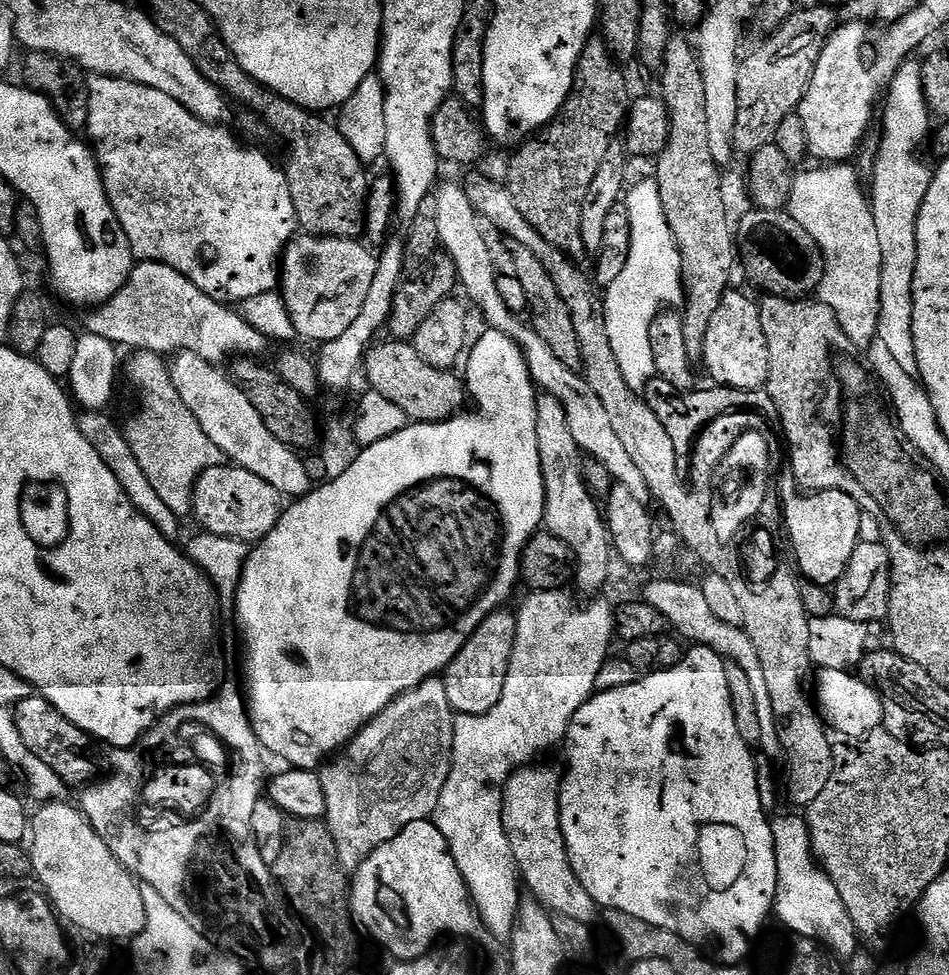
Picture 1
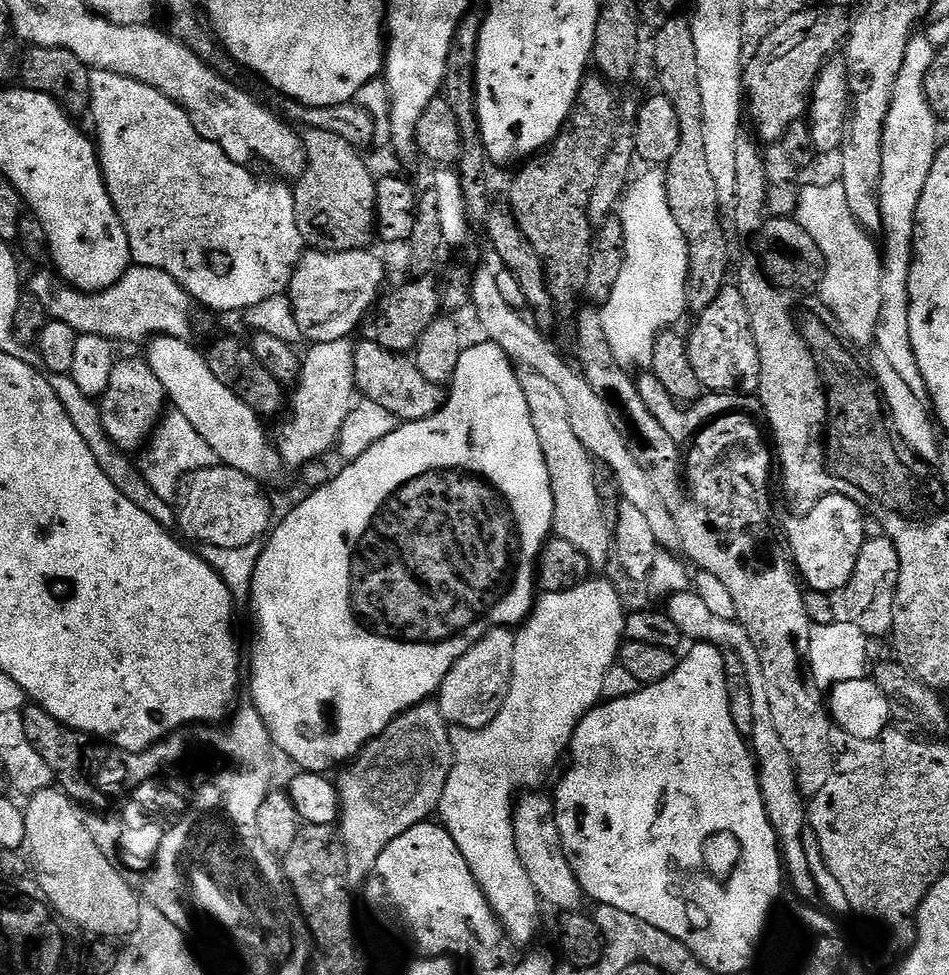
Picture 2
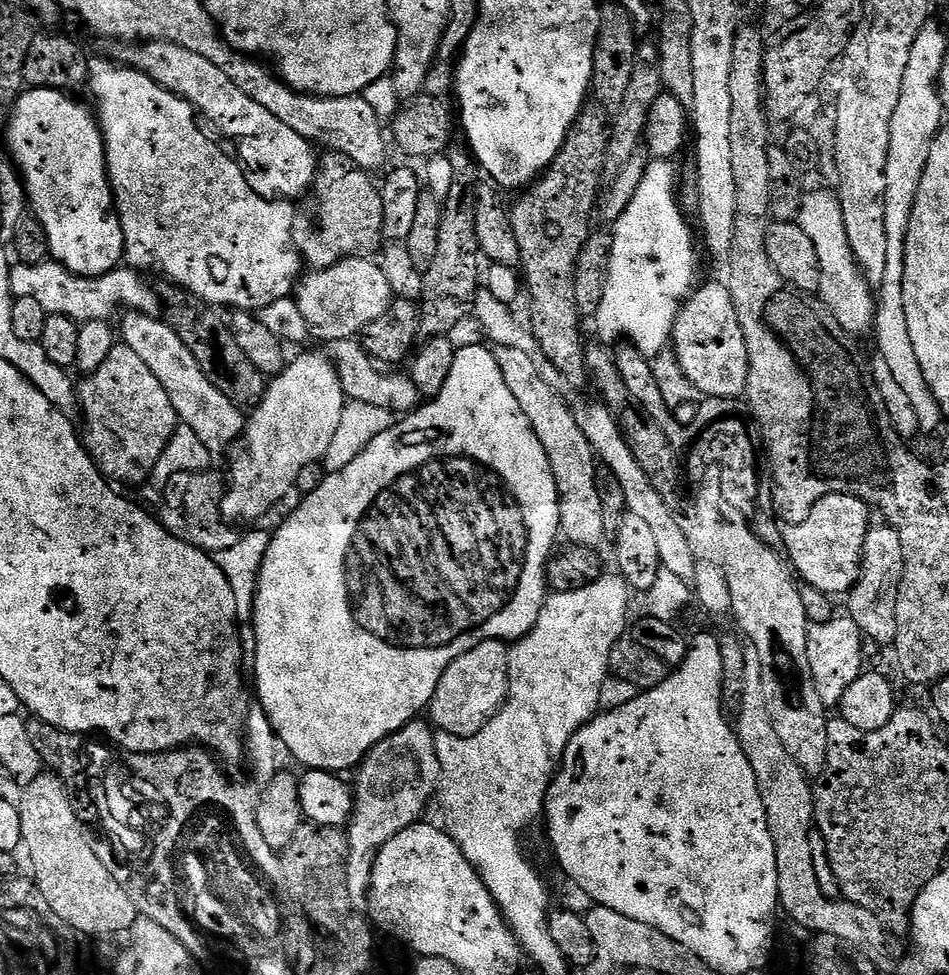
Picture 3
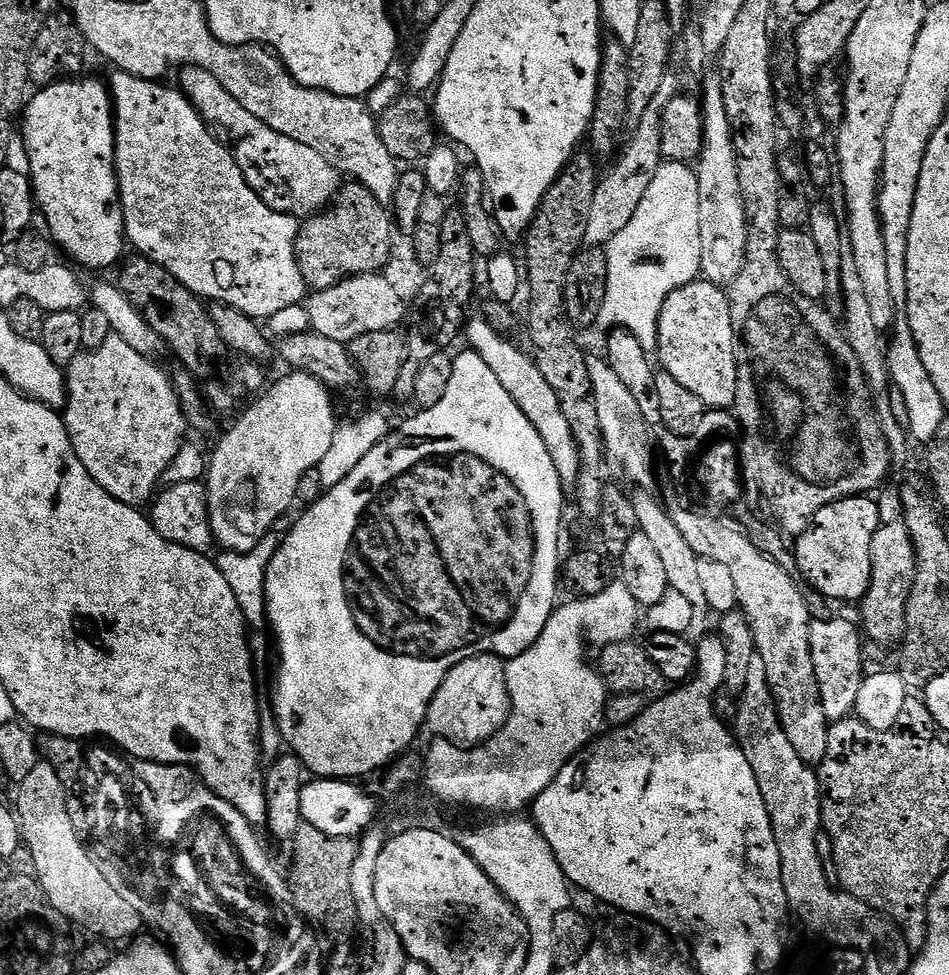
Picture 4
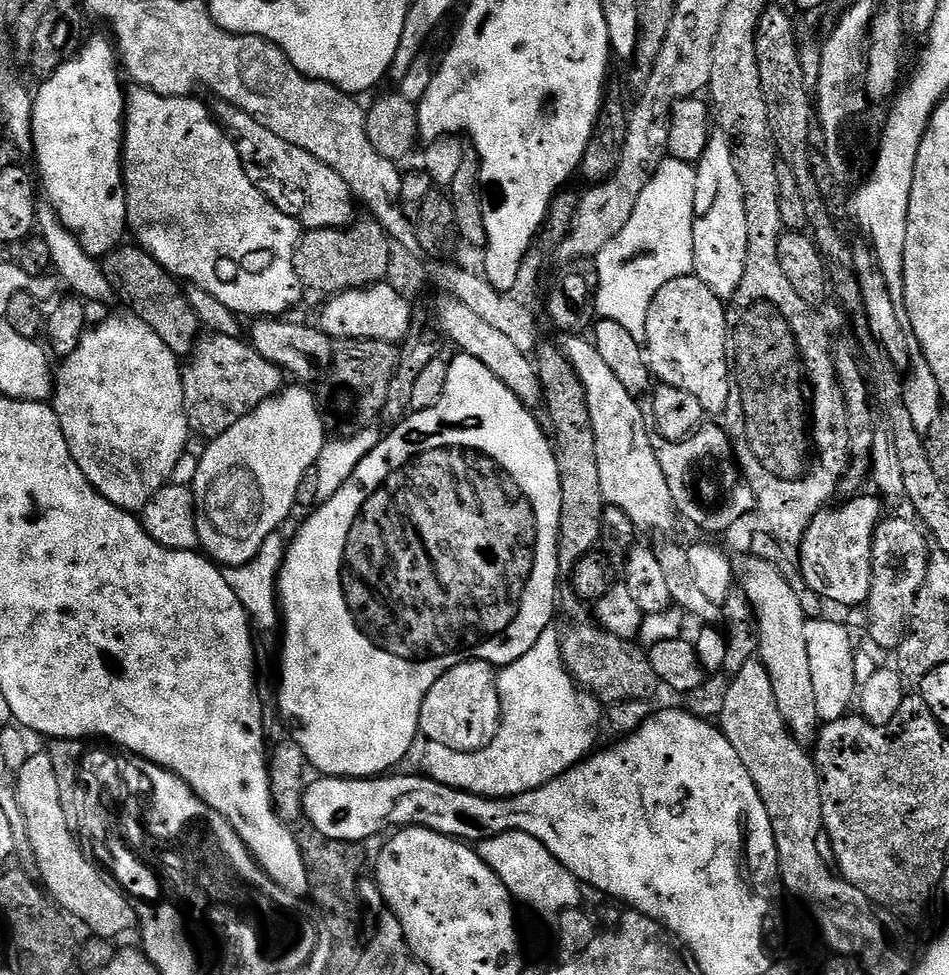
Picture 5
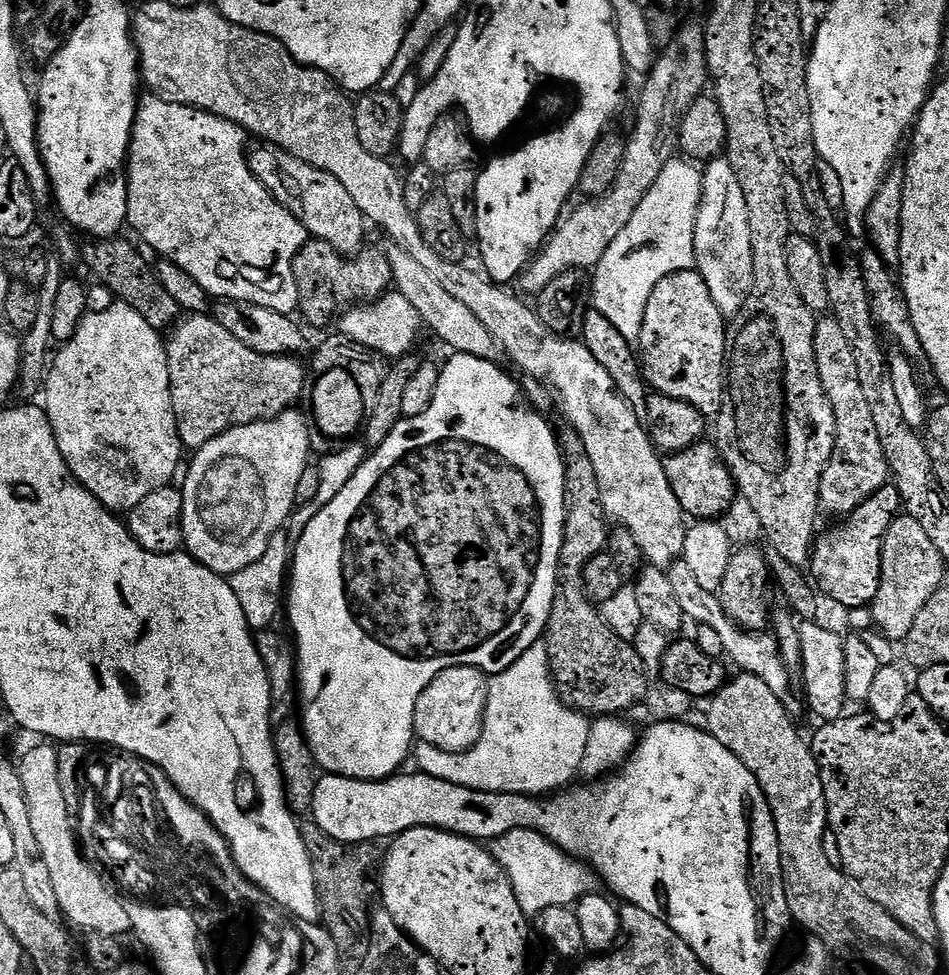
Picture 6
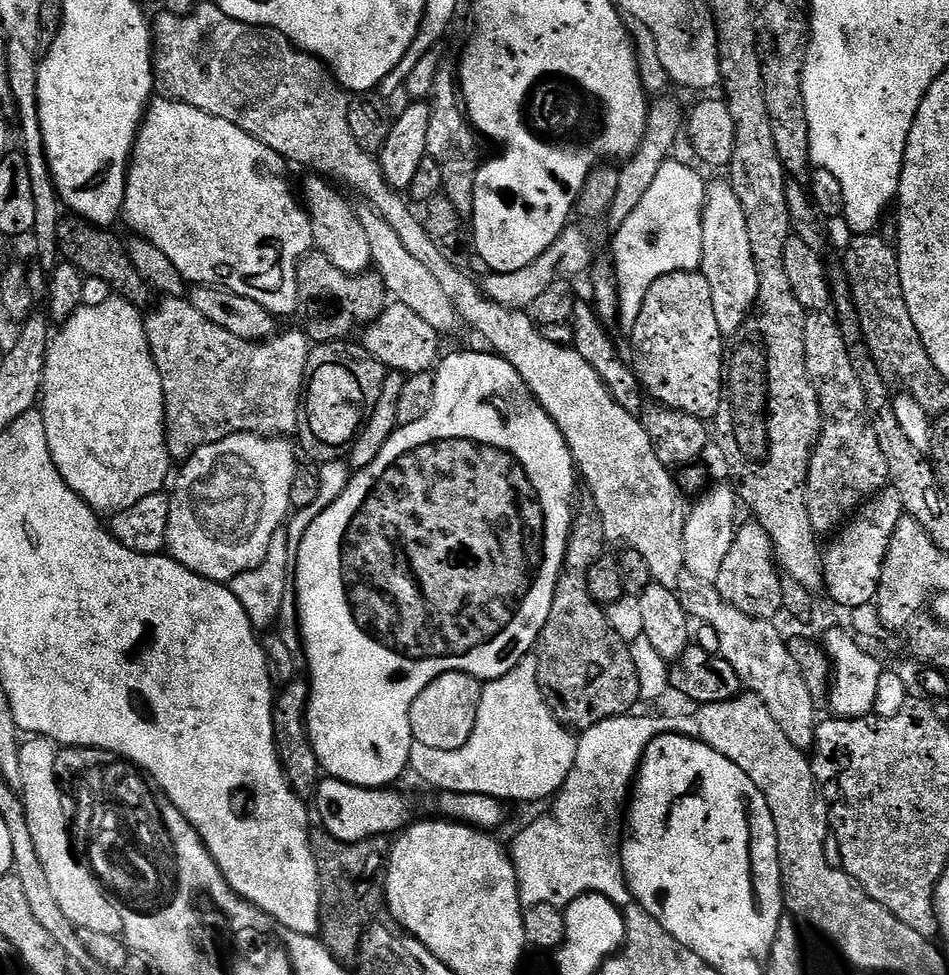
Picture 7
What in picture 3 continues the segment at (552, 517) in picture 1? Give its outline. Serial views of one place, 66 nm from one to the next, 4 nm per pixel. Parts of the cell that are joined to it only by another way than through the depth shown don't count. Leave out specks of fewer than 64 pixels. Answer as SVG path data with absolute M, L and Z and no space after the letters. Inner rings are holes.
M509 348L495 349L496 361L502 370L502 378L506 378L506 386L514 398L518 398L518 406L522 406L522 414L530 422L538 442L542 442L542 450L546 450L546 458L550 462L550 470L554 474L554 482L558 490L560 503L560 531L568 544L577 544L597 549L606 539L604 535L604 519L602 518L602 498L598 498L596 470L598 461L590 442L586 442L586 434L578 430L578 422L572 413L569 401L557 388L550 386L542 374L538 374L538 366L530 354L522 354L522 350Z

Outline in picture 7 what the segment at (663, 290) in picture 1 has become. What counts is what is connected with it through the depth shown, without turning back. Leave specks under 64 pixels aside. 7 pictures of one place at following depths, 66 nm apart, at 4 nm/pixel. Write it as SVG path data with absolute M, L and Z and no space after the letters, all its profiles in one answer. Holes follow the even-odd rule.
M670 158L658 170L658 178L646 190L642 202L634 206L634 214L626 218L615 229L616 241L612 244L610 259L616 266L616 285L620 295L620 315L618 324L624 330L630 330L638 322L638 314L642 314L642 302L646 302L646 290L658 282L666 274L675 272L695 272L702 262L702 214L704 213L704 193L706 180L703 180L688 164L677 158Z

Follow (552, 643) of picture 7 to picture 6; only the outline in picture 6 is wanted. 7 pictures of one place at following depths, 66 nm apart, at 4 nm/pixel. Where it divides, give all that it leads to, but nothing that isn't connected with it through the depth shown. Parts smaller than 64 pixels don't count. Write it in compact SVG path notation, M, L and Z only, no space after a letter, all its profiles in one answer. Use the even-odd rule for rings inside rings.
M565 430L564 433L562 431L559 433L558 439L560 450L564 453L564 533L562 550L558 554L556 593L546 629L548 654L554 679L563 689L563 699L571 707L596 718L615 717L617 714L624 714L636 704L645 703L650 692L650 684L648 688L650 673L645 670L635 643L624 640L606 623L601 609L593 604L584 589L582 574L586 570L586 562L590 562L590 558L607 549L610 521L608 515L604 513L602 494L598 490L598 477L594 474L594 466L590 464L590 454L586 454L586 446L582 438L574 431Z

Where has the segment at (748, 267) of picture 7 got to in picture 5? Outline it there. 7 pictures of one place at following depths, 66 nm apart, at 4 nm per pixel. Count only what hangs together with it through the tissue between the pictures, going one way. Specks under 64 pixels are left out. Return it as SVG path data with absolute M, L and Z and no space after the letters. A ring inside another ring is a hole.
M717 131L706 146L706 154L695 165L694 274L725 302L735 296L746 274L748 257L748 211L732 150L727 131Z

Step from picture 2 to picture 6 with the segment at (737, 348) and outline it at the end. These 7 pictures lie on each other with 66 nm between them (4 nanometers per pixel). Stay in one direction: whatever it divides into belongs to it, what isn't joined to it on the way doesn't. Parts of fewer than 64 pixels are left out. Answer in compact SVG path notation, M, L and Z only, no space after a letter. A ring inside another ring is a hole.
M679 272L662 278L662 282L654 286L654 294L650 294L650 302L646 302L638 341L638 357L647 387L666 398L690 402L690 406L706 418L719 416L726 399L726 353L730 348L730 332L724 329L724 324L726 318L718 306L714 306L710 286L706 286L700 272Z

